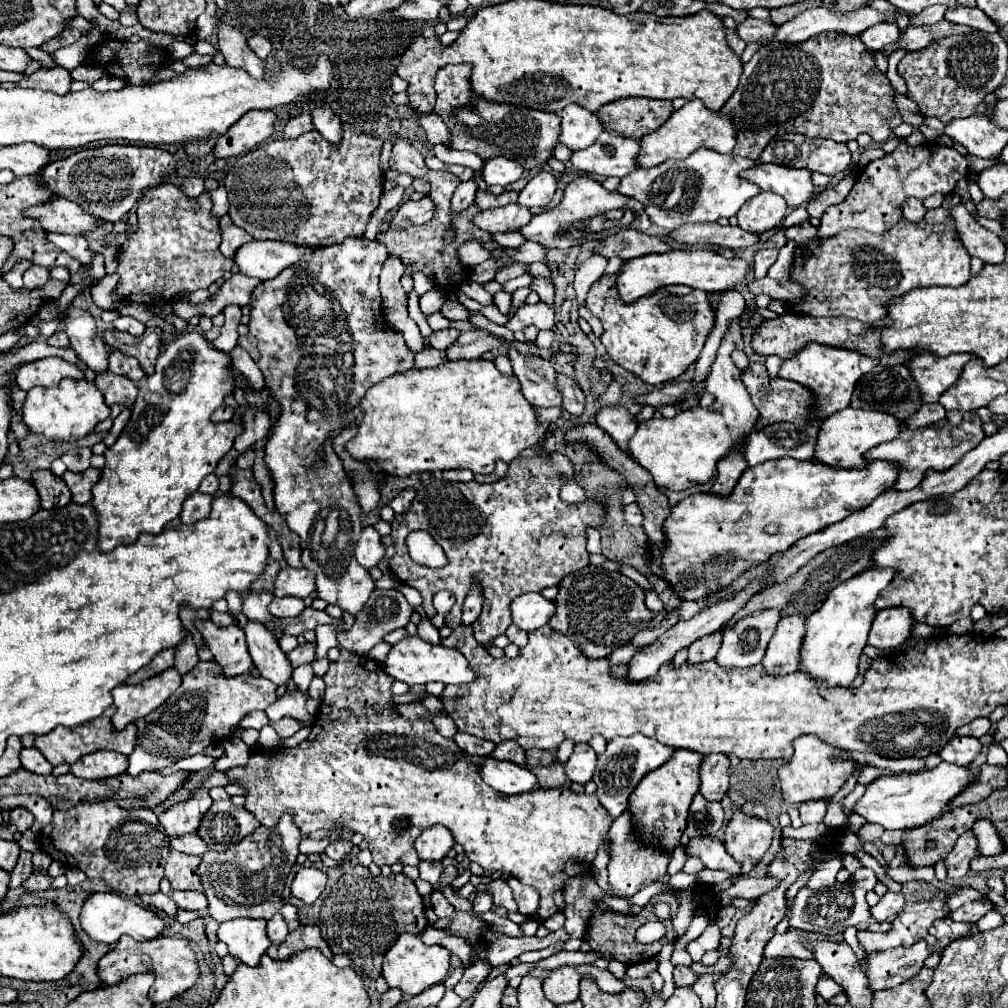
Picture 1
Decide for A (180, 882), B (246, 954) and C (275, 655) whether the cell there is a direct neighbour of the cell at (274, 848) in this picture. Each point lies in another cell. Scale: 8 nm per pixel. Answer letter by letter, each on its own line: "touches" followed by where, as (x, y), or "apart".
A: touches (199, 875)
B: touches (244, 917)
C: apart

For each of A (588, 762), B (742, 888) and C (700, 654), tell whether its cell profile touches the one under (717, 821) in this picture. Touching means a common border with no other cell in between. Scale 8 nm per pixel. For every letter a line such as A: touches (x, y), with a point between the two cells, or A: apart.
A: apart
B: apart
C: apart

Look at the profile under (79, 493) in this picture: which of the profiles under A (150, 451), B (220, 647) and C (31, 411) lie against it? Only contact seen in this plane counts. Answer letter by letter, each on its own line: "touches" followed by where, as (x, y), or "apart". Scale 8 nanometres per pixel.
A: touches (93, 486)
B: apart
C: apart

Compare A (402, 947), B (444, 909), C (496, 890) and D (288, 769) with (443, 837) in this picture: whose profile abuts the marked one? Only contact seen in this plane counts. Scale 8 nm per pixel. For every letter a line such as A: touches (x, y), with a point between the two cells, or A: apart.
A: apart
B: apart
C: apart
D: touches (428, 828)

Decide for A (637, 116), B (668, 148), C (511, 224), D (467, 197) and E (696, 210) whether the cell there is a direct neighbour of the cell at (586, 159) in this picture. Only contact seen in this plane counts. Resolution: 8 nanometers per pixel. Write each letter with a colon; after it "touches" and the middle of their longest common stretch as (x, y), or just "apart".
A: touches (621, 135)
B: touches (639, 153)
C: apart
D: apart
E: touches (627, 174)

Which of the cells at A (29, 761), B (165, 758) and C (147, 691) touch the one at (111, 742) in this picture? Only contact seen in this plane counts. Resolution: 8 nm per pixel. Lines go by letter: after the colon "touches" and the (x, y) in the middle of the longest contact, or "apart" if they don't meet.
A: touches (43, 755)
B: touches (135, 739)
C: touches (113, 723)

